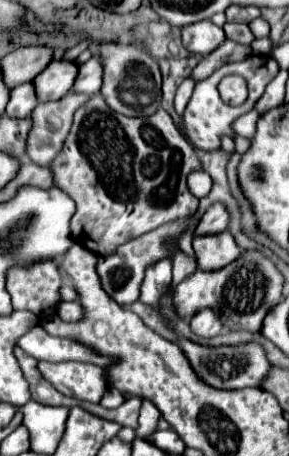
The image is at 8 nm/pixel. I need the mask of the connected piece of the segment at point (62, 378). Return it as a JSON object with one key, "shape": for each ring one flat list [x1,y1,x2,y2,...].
{"shape":[[37,363,39,373,59,393,79,401,99,403,105,393,105,371,91,363]]}

